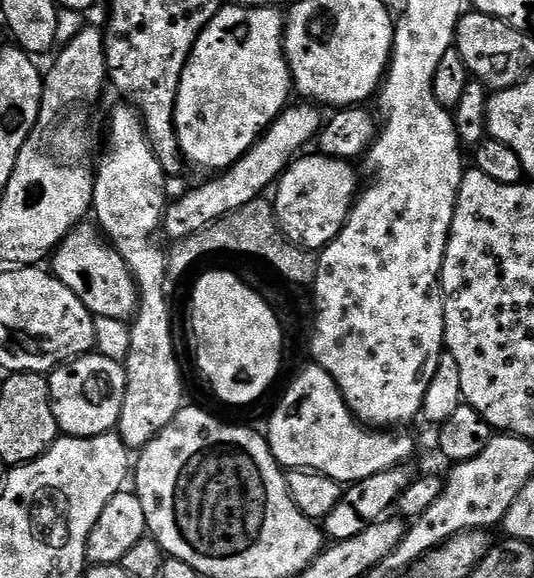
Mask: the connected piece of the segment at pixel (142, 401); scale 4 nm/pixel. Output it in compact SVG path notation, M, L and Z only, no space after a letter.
M119 103L111 113L111 122L107 125L107 150L103 158L98 158L95 174L95 190L93 191L93 217L101 230L102 236L125 259L129 271L139 289L139 307L130 322L128 355L125 360L127 370L127 386L125 399L121 403L121 415L117 432L121 440L132 451L142 451L160 431L170 425L179 410L184 408L183 373L179 370L179 357L175 354L175 337L171 334L171 305L167 302L167 258L168 250L159 246L155 232L160 232L163 214L169 204L167 184L169 178L164 173L161 163L157 163L157 155L153 155L153 147L147 142L147 129L143 125L139 112L130 103Z

